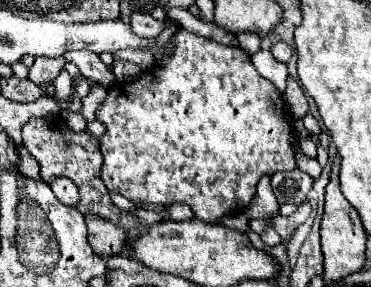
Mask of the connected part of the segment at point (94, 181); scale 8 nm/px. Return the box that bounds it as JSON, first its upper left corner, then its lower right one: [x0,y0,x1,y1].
[22,114,140,230]

